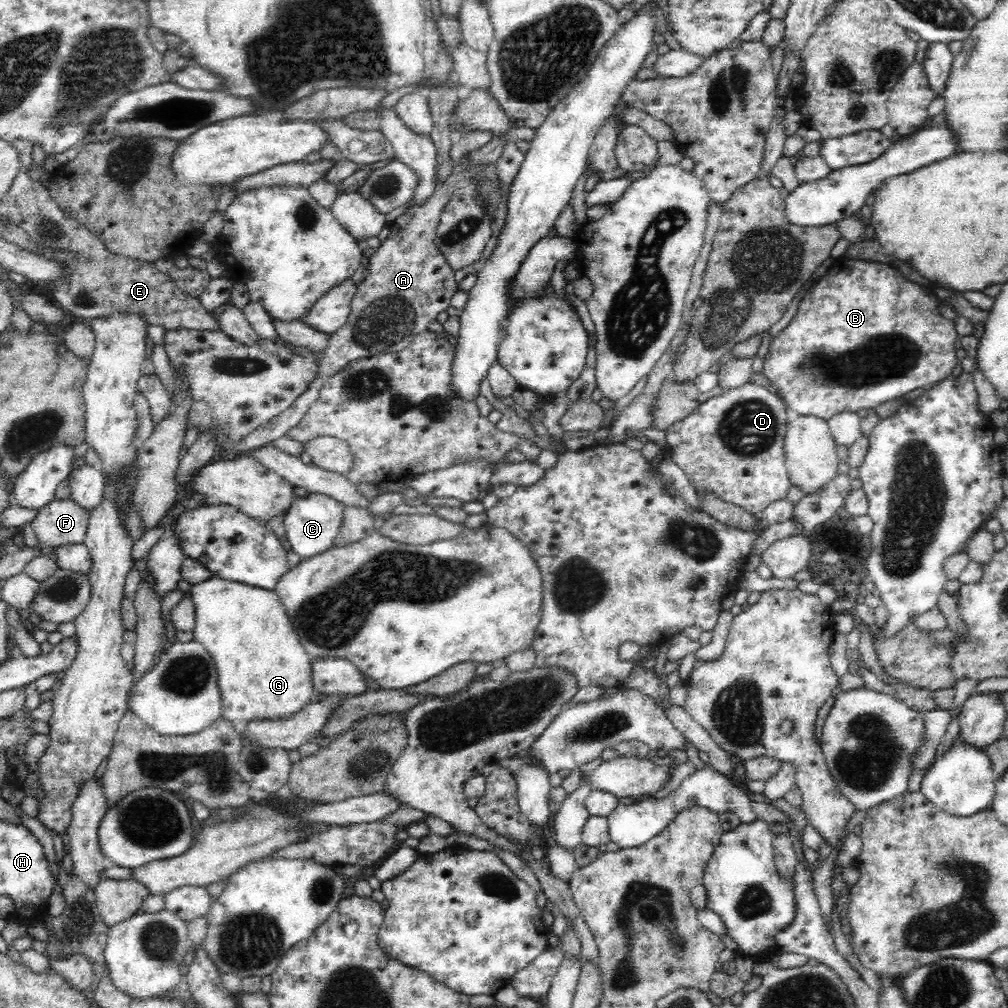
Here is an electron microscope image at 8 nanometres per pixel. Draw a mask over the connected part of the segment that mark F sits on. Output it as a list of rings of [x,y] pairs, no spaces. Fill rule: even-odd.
[[[56,499],[35,514],[31,520],[31,526],[38,538],[38,542],[44,546],[56,549],[66,544],[84,543],[90,513],[82,505],[78,505],[72,499]]]

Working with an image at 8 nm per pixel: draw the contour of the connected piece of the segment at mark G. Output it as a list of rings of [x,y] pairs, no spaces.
[[[210,576],[208,580],[201,581],[200,584],[185,587],[192,595],[193,606],[196,607],[196,629],[194,630],[194,641],[204,646],[204,649],[210,654],[214,660],[217,684],[220,690],[221,697],[221,716],[230,722],[236,720],[265,720],[265,719],[280,719],[282,717],[293,716],[294,713],[300,712],[306,705],[312,701],[316,691],[313,688],[314,682],[312,681],[313,675],[313,660],[307,654],[305,647],[300,643],[299,637],[296,635],[294,628],[291,626],[290,617],[285,611],[284,605],[280,602],[275,591],[263,588],[256,588],[252,585],[240,584],[239,581],[228,581],[222,577]]]

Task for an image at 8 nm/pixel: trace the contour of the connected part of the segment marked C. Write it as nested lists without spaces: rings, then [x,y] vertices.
[[[318,492],[308,493],[303,497],[295,497],[283,516],[286,538],[292,545],[293,552],[300,554],[304,559],[308,559],[330,549],[332,541],[342,526],[344,508],[343,503]]]

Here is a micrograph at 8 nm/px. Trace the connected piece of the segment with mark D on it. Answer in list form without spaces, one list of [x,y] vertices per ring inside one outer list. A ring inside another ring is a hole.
[[[754,382],[746,383],[709,398],[699,404],[698,410],[668,426],[662,453],[664,457],[669,456],[684,472],[686,480],[696,493],[700,489],[706,489],[720,500],[758,515],[772,502],[784,500],[791,488],[783,453],[783,438],[790,417],[791,413],[775,393],[770,393],[767,387]]]

